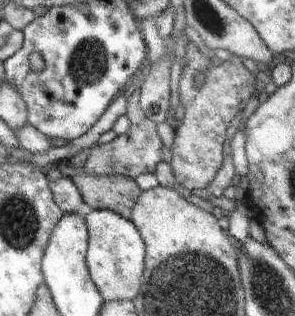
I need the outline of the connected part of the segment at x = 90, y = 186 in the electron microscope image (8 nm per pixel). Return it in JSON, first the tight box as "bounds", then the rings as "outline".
{"bounds":[65,167,142,220],"outline":[[[67,167],[65,174],[73,181],[83,202],[91,210],[110,210],[121,215],[124,219],[131,220],[131,211],[142,193],[135,179],[128,176],[89,175],[89,173],[85,173],[84,169],[77,171],[73,167]]]}

